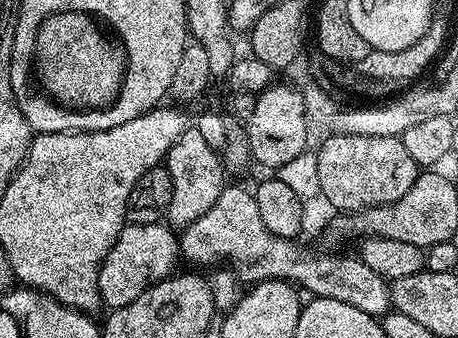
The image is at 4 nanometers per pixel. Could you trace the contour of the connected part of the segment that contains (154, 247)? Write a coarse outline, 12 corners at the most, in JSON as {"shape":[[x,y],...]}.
{"shape":[[128,223],[100,266],[111,310],[174,271],[178,235]]}

